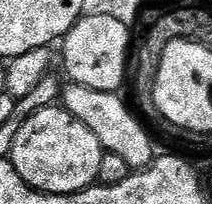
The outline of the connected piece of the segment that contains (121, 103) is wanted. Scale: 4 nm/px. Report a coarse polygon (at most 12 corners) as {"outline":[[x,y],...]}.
{"outline":[[69,82],[65,111],[131,170],[155,159],[124,95]]}

